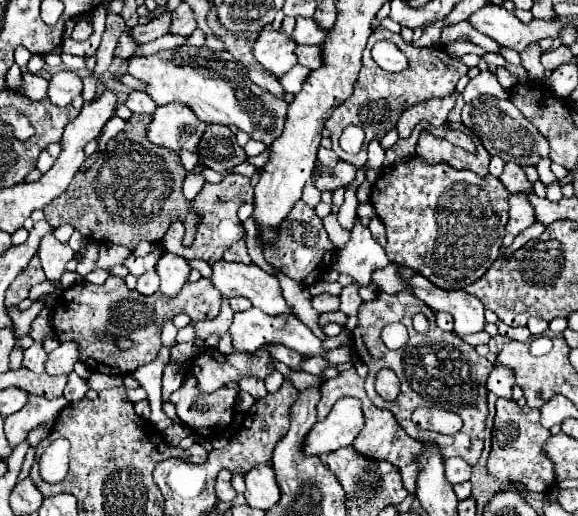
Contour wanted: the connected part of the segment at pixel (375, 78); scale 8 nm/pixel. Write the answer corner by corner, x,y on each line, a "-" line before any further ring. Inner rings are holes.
376,27
368,39
368,45
364,49
364,57
362,57
362,69
358,73
358,79
354,83
354,93
336,109
336,113
332,113
328,117
328,123
326,123
326,129
332,133
330,139
332,139
332,149
336,151
336,155
340,159
348,159
348,163
352,163
354,167
362,167
366,163
366,147
368,143
374,139
374,137
384,137
400,119
400,111
404,111
406,107
414,105
414,103
420,103
428,97
446,97
448,93
454,91
458,79
462,75
468,73
468,67
462,63
462,59
458,57
452,57
450,53
444,51
444,61
440,57
440,49
436,47
414,47
410,43
404,43
404,39
400,37
400,33
392,33
384,27
-
380,39
388,39
388,41
394,41
402,53
408,57
408,69
400,71
400,73
388,73
384,71
382,67
376,65
376,61
372,59
370,55
370,49
376,41
-
348,125
358,125
364,129
366,133
366,141
364,141
364,147
360,149
358,155
348,155
346,151
340,149
338,145
338,139
344,131
344,127

